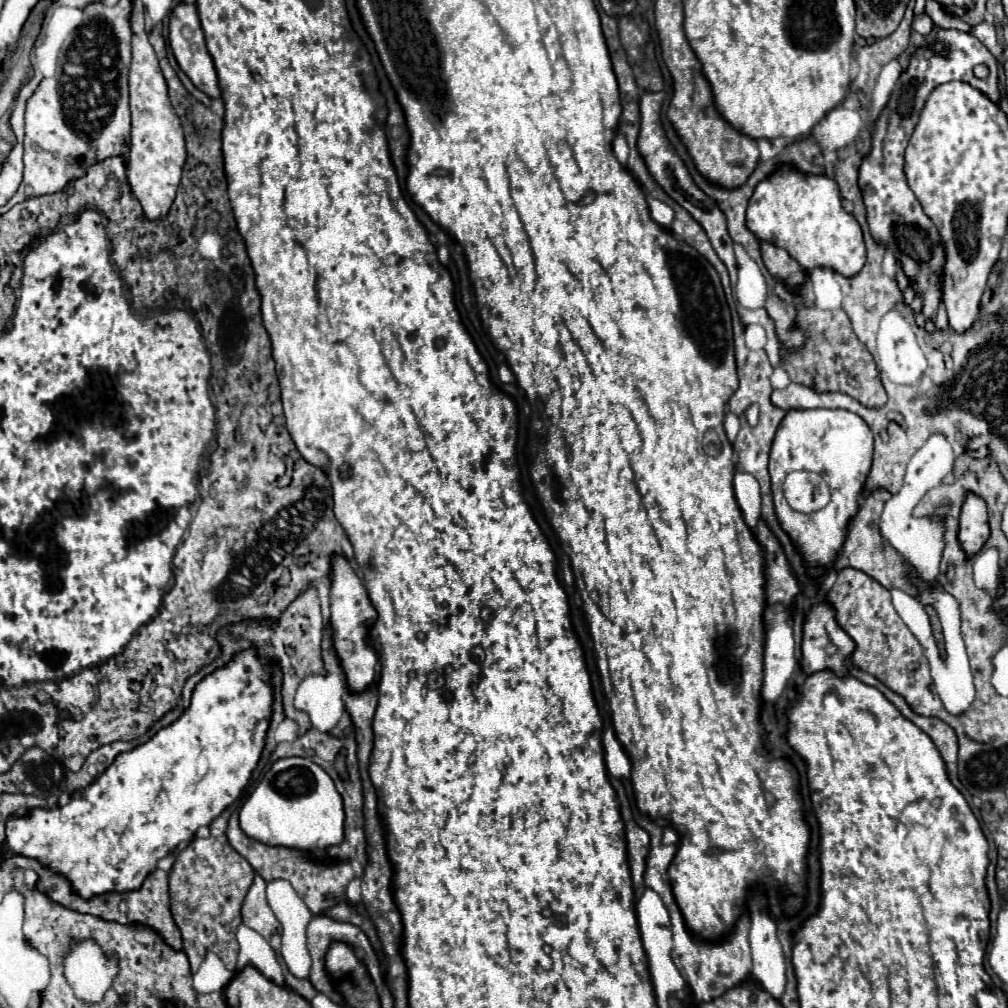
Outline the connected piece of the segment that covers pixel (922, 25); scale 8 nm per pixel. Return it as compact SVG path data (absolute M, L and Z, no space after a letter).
M923 13L923 15L915 15L915 19L913 19L913 25L911 25L917 33L921 33L921 35L925 35L925 37L929 37L931 35L931 31L933 31L933 21L931 21L931 17L927 15L927 13Z

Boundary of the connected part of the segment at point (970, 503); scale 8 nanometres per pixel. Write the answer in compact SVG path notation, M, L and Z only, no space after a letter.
M969 491L963 501L959 517L959 543L965 555L969 559L975 557L989 541L989 535L991 531L989 531L987 503L979 495Z

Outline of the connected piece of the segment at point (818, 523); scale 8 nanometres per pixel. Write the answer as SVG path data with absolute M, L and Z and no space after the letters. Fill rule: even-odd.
M845 409L787 411L785 419L781 421L769 459L775 511L783 529L791 535L793 543L803 553L811 575L821 575L823 569L829 567L839 553L847 533L845 527L859 509L857 497L863 491L871 467L871 457L873 433L855 413ZM791 471L811 471L821 475L821 479L829 485L831 501L817 513L797 513L791 509L783 497L783 481Z

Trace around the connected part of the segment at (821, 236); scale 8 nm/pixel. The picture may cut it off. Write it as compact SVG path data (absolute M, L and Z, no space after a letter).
M781 165L755 187L747 217L747 227L759 241L785 249L807 271L827 267L845 277L855 277L865 265L861 227L843 209L839 185L829 177L803 175L789 165Z

